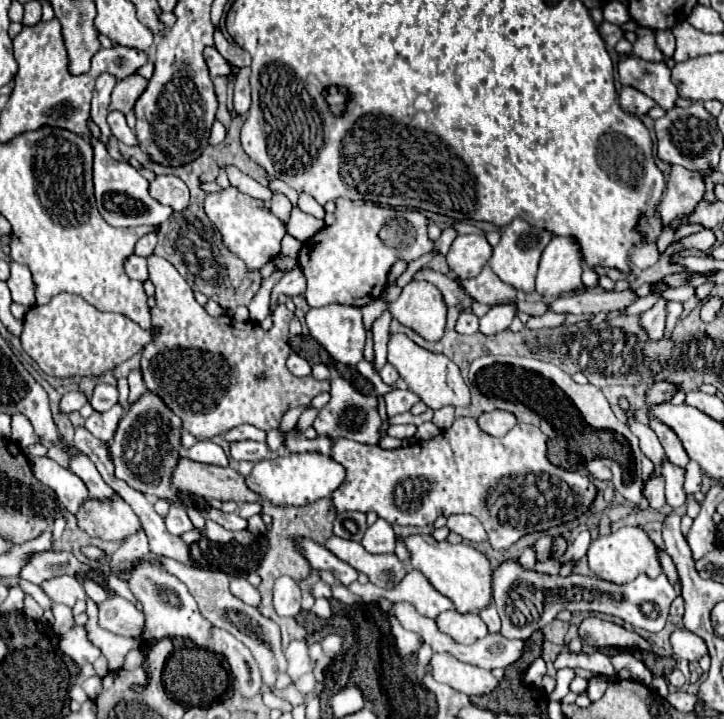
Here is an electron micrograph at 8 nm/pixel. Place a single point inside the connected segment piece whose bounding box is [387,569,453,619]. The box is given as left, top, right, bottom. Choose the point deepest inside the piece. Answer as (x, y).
(414, 588)

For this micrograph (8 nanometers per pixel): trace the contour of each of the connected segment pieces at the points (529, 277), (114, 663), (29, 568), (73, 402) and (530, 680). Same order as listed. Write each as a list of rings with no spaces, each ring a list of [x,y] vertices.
[[[513,219],[507,227],[503,227],[501,241],[493,249],[493,257],[489,261],[489,267],[501,277],[501,281],[513,285],[519,291],[531,293],[531,291],[535,291],[535,273],[537,273],[539,257],[543,253],[543,247],[547,247],[547,243],[551,239],[553,239],[551,231],[535,227],[523,219]]]
[[[87,599],[87,615],[89,615],[89,623],[87,623],[85,627],[87,627],[89,639],[91,639],[91,641],[101,649],[101,653],[107,657],[107,661],[109,661],[109,671],[121,669],[127,651],[135,649],[137,643],[135,643],[133,639],[117,637],[117,635],[111,635],[109,631],[103,631],[103,629],[97,625],[97,603],[91,601],[91,599]]]
[[[41,551],[41,553],[31,553],[27,557],[27,563],[21,567],[21,577],[41,585],[47,579],[59,577],[59,575],[75,575],[83,577],[91,571],[93,567],[89,563],[79,561],[71,551]]]
[[[69,391],[61,397],[59,401],[59,411],[61,413],[73,413],[73,411],[79,411],[83,405],[87,403],[85,395],[81,391]]]
[[[539,657],[539,659],[535,659],[535,661],[529,665],[529,669],[527,669],[527,673],[525,673],[523,681],[525,681],[527,685],[539,687],[539,685],[541,685],[543,675],[545,675],[545,661]]]

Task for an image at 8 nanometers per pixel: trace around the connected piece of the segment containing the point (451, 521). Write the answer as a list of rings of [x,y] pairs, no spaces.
[[[451,515],[451,517],[447,517],[447,527],[449,527],[449,531],[461,535],[465,541],[481,543],[487,539],[483,525],[473,515]]]

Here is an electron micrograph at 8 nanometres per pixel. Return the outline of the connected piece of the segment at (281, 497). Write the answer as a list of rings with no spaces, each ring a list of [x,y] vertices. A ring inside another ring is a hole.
[[[307,451],[307,453],[289,453],[289,455],[275,455],[269,459],[259,461],[251,475],[245,477],[247,487],[255,493],[259,493],[263,499],[271,501],[273,505],[309,505],[313,501],[319,501],[323,497],[329,497],[345,479],[345,467],[339,465],[335,459]]]

